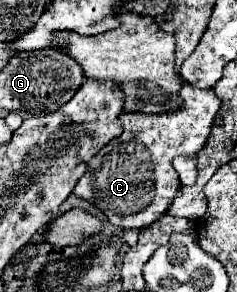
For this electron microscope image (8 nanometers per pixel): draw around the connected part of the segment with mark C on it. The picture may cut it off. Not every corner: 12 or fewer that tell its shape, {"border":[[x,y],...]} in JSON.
{"border":[[182,84],[164,116],[122,112],[74,196],[114,226],[156,222],[220,108]]}

